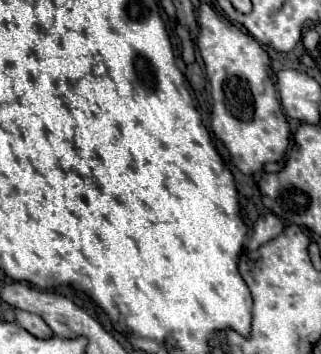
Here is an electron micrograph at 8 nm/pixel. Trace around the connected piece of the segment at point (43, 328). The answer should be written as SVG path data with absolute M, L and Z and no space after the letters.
M16 309L16 321L26 329L30 331L32 335L36 337L52 337L52 329L46 325L46 321L36 315L36 313L28 313L28 311L22 311L22 309Z

